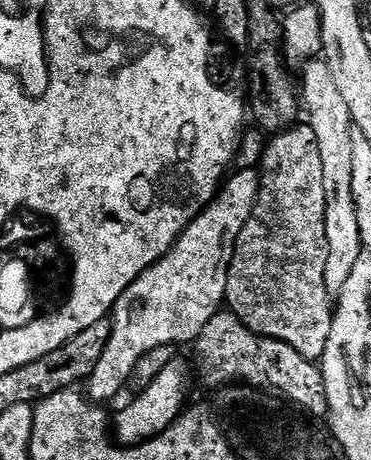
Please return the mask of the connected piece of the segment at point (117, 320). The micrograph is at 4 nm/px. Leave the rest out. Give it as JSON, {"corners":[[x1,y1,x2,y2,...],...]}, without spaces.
{"corners":[[239,169,232,172,220,184,219,192,215,194,214,201,193,220,188,223,187,230,175,241,175,246,160,259,153,267,149,267,135,280,121,295,121,299,115,304,110,314,111,338,101,351,101,359,97,359,97,367,93,367,90,377,85,382,85,393,92,402,108,403,124,388,128,388,133,367,137,367,137,359,157,347,194,342,201,335,205,323,213,319,213,315,224,308,227,300,227,284,229,283,229,271,235,254,235,244,249,219,253,215,253,207,257,203,259,194,259,169]]}

